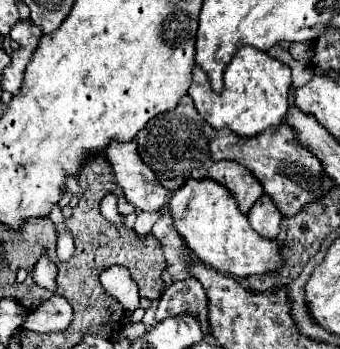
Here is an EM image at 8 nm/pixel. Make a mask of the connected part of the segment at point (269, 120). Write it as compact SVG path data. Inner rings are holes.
M242 47L238 55L230 61L226 67L226 79L224 79L224 91L220 95L212 93L206 83L206 75L200 67L194 69L192 85L188 89L188 95L194 99L194 105L204 121L208 121L214 129L228 127L238 137L256 137L264 129L272 125L282 125L284 115L288 109L288 97L290 97L290 67L286 67L282 61L270 57L264 51L258 51L254 47Z

